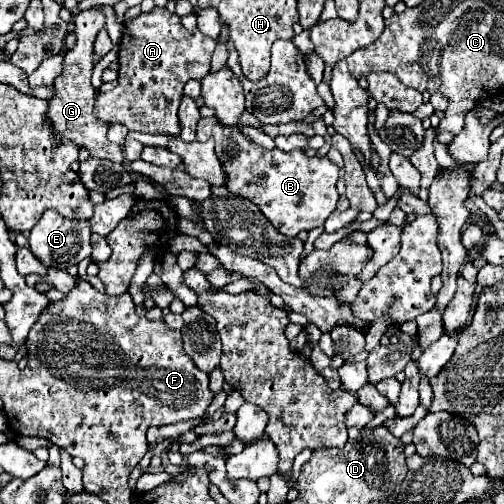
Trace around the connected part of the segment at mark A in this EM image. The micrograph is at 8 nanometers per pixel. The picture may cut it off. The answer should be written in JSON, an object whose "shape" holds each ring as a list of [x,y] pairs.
{"shape":[[[154,7],[150,13],[140,13],[132,21],[124,23],[122,29],[122,39],[118,47],[118,87],[100,93],[96,97],[94,105],[94,115],[102,119],[104,123],[122,123],[128,127],[128,131],[140,131],[140,133],[150,133],[150,135],[168,135],[176,137],[180,135],[180,125],[178,125],[178,105],[184,97],[182,89],[190,79],[202,79],[210,71],[210,57],[212,51],[216,49],[216,41],[212,37],[202,35],[198,29],[186,29],[180,23],[180,17],[176,13],[170,13],[168,9]]]}

